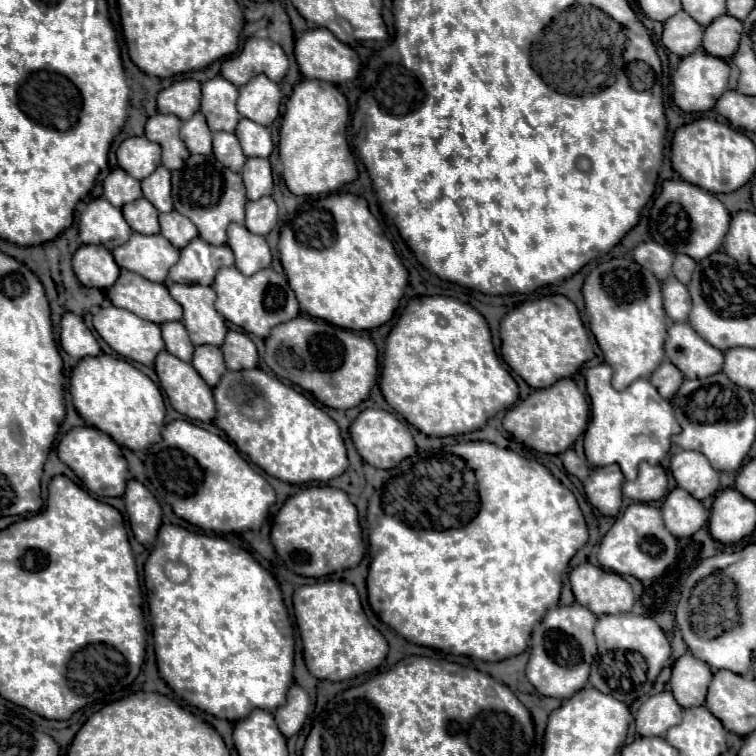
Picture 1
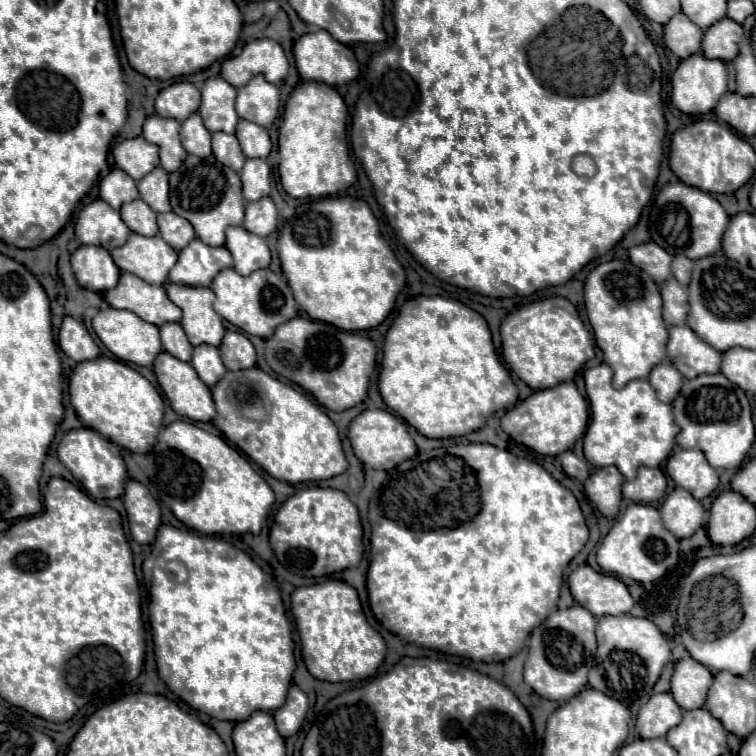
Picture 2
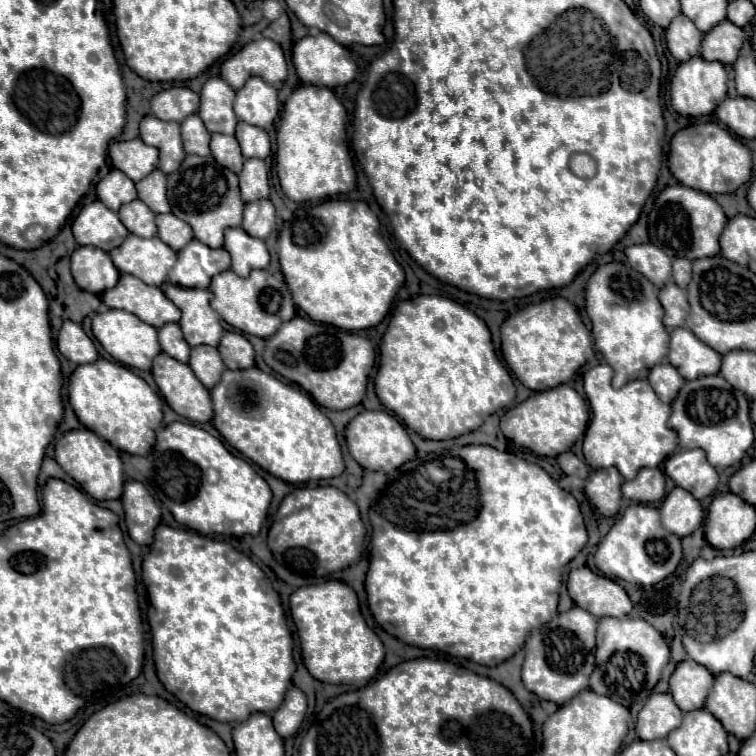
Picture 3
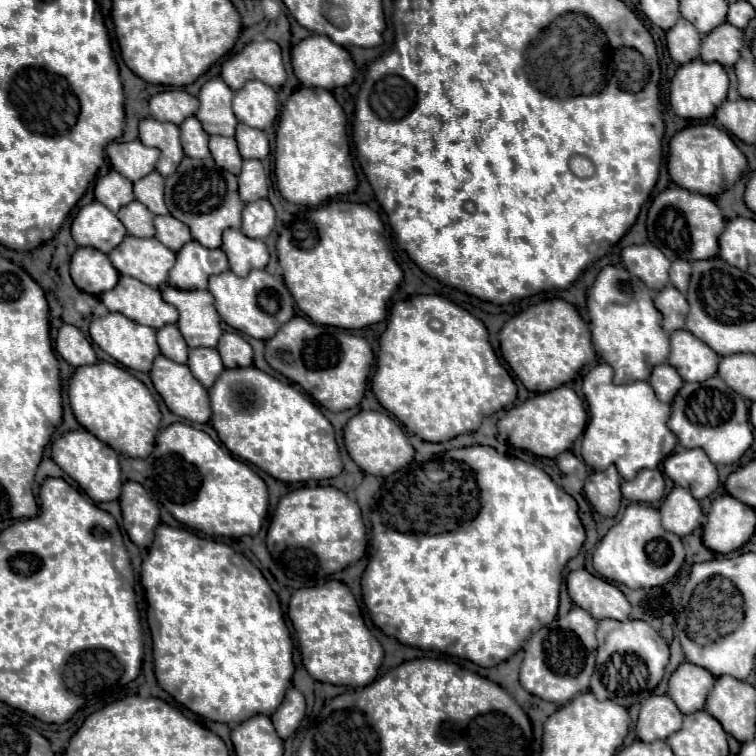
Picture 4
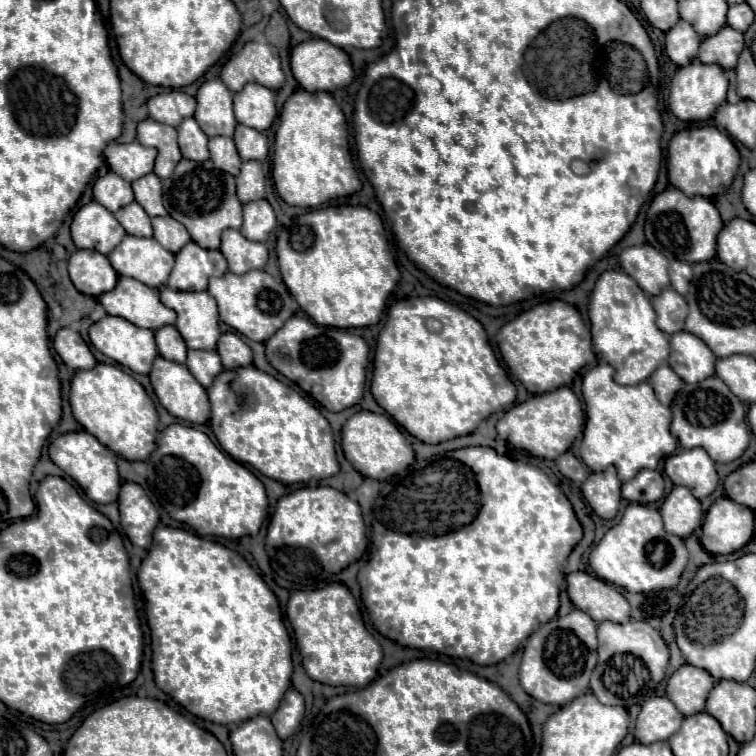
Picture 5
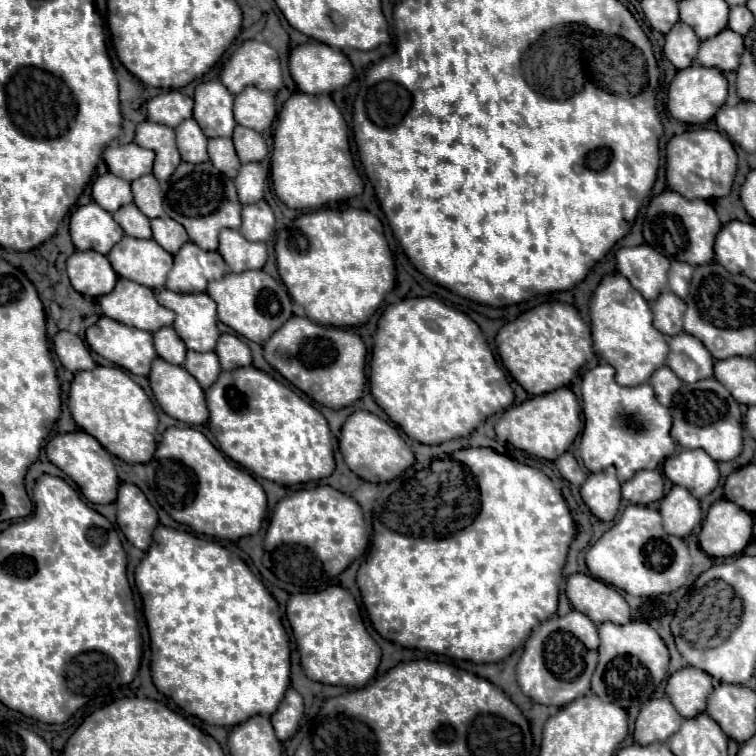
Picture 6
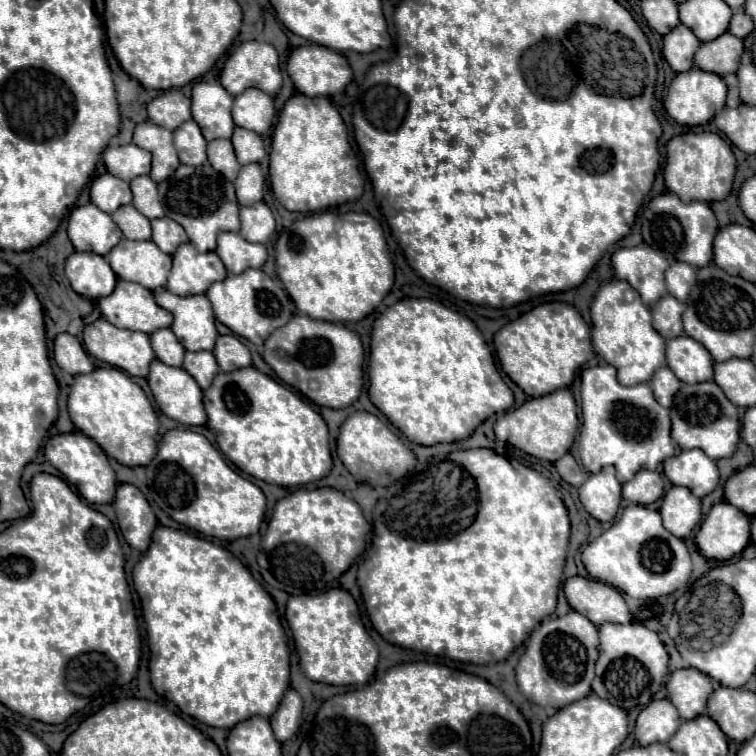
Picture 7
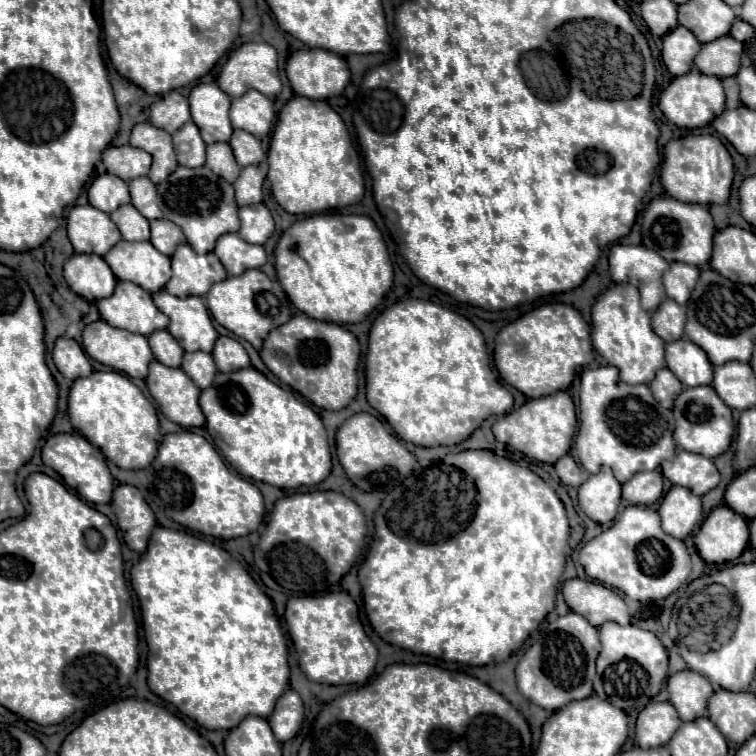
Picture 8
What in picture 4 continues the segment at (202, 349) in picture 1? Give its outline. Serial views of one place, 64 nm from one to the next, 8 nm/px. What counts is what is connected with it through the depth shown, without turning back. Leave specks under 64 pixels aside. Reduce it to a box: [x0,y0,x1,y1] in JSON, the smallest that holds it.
[188,348,224,388]

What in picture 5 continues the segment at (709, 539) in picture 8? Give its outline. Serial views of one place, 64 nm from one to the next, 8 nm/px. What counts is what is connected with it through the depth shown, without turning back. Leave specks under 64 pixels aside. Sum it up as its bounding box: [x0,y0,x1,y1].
[702,498,754,554]

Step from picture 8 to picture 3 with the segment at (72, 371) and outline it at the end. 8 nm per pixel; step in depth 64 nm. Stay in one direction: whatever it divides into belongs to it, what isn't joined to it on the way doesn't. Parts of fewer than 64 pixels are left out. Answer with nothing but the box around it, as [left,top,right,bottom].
[56,320,98,364]

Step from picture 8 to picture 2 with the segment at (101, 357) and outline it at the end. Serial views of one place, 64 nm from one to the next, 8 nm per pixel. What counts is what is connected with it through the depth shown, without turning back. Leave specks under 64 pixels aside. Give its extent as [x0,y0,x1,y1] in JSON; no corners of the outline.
[92,308,162,366]

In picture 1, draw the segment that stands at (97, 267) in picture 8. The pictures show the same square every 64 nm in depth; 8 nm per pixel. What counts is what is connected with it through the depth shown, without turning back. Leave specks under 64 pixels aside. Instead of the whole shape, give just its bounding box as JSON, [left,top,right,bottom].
[72,246,120,290]

